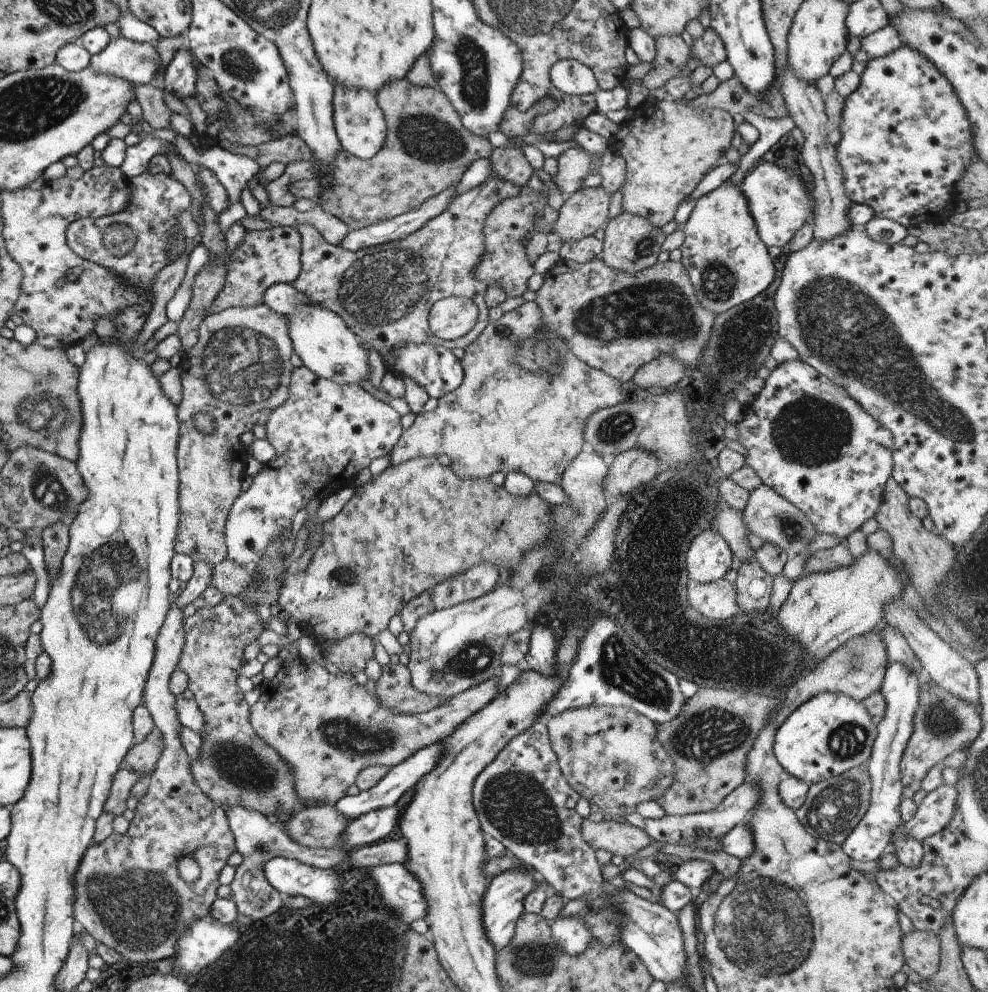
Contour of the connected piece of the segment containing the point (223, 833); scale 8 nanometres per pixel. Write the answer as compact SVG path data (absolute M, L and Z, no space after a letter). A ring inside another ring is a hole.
M171 602L164 622L159 628L154 643L153 661L142 691L142 702L152 724L162 737L162 752L149 775L149 788L137 802L128 830L119 835L112 833L101 843L91 844L74 875L73 919L76 926L87 933L96 943L117 952L121 959L141 965L171 957L174 945L183 930L194 921L204 918L216 900L218 876L222 868L236 859L234 839L229 831L223 808L214 804L195 785L190 772L190 762L178 738L176 698L169 691L171 674L176 670L184 646L184 618L182 611ZM181 856L191 858L197 864L199 877L195 882L183 882L177 874L177 862Z

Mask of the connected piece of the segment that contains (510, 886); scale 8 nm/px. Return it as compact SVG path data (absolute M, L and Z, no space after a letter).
M506 871L491 878L489 885L484 891L480 901L481 925L494 949L494 956L499 953L514 936L516 921L523 913L522 901L523 898L536 886L536 880L533 874L527 875L524 871Z

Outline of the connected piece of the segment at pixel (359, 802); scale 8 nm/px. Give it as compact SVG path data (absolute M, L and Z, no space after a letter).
M439 743L428 745L417 750L413 755L405 758L400 764L393 766L390 770L367 791L360 791L357 796L344 795L334 806L338 814L344 815L345 818L353 820L359 816L369 813L370 811L382 808L391 807L403 796L404 791L409 788L414 788L415 784L425 777L434 767L438 764L438 761L442 758L442 747Z

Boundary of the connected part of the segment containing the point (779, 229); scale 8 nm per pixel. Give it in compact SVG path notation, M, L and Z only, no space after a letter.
M761 162L747 172L740 182L741 193L745 196L757 237L765 247L781 248L793 238L794 233L812 218L814 199L796 173L776 166L771 162Z

